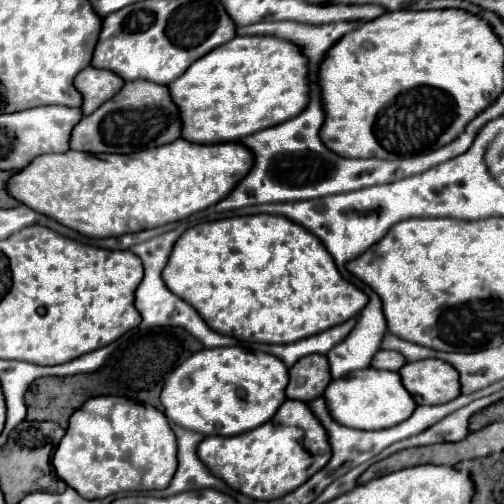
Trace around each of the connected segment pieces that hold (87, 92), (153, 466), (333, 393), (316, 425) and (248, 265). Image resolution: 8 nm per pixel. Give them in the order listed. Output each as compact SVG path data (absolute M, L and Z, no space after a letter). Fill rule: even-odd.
M85 67L73 81L75 89L83 97L83 115L91 115L99 105L115 97L119 89L125 85L121 77L117 77L111 71L105 69L95 69L95 67Z
M103 395L89 399L69 417L69 429L53 455L53 467L69 487L87 499L101 499L119 491L155 491L165 489L175 475L177 443L167 417L153 405L143 405L127 397Z
M373 367L357 369L347 377L331 381L327 385L323 397L327 397L327 405L331 405L331 417L339 421L339 425L347 425L353 429L385 429L393 427L415 411L415 401L401 385L399 373L393 371L379 371Z
M287 399L271 421L253 431L235 437L205 437L197 453L215 477L223 479L231 489L259 501L271 501L291 493L331 459L325 429L309 411L307 403L293 399Z
M281 215L229 217L187 229L173 245L163 269L163 281L169 291L197 309L213 331L257 343L295 343L357 317L367 305L367 295L341 277L325 245L313 233Z

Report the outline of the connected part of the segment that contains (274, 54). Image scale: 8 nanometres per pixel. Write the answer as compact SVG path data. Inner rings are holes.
M235 37L227 45L213 49L207 57L195 61L181 77L167 85L175 105L179 105L179 117L183 117L183 137L191 143L215 145L233 143L259 129L279 125L303 111L307 105L307 59L291 43L277 37Z

